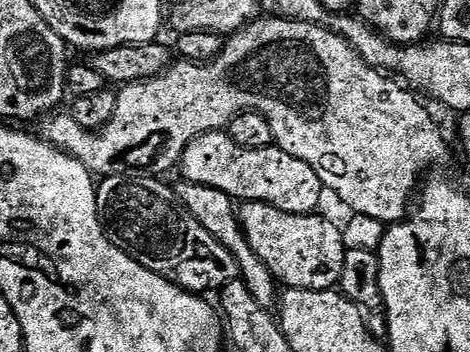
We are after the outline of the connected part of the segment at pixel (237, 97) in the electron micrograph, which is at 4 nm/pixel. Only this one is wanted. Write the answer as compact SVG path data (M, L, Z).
M257 18L247 28L227 37L221 52L206 64L176 62L154 78L123 85L116 92L117 105L114 108L114 118L110 118L110 122L106 122L106 126L100 131L87 132L82 126L78 126L78 122L74 122L71 114L53 115L47 121L49 124L45 126L44 132L42 131L43 139L47 140L49 144L53 144L55 148L63 150L67 156L73 156L75 160L82 162L82 166L86 166L86 170L96 178L122 176L128 173L164 174L160 172L168 172L171 168L175 169L179 165L180 159L184 157L186 146L190 142L194 142L194 138L198 138L203 132L218 132L227 129L228 124L239 112L257 112L262 114L262 118L266 118L266 122L270 122L270 134L275 147L281 148L286 154L290 154L302 162L306 162L306 166L315 170L325 189L329 193L333 192L349 208L349 213L378 219L385 226L400 223L409 215L408 203L411 200L413 203L414 193L421 187L422 181L425 179L424 172L430 171L435 164L444 164L448 160L448 144L444 141L444 132L432 121L432 116L428 113L427 108L429 105L415 91L405 87L399 79L381 72L379 68L370 67L337 32L331 32L323 24L307 24L301 20L285 20L283 18L264 19Z

